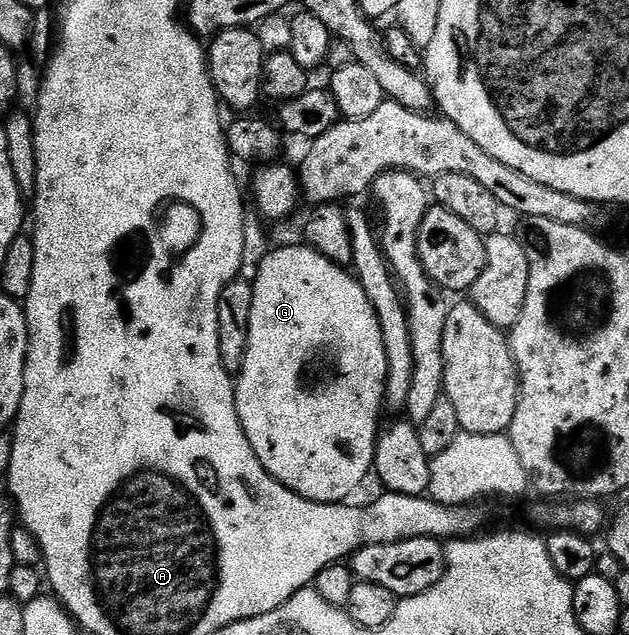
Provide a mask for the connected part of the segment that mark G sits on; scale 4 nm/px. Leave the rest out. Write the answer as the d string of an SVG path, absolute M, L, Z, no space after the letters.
M307 244L300 246L284 246L281 250L269 249L268 254L258 268L255 281L252 282L254 304L250 308L248 321L248 351L246 360L242 364L236 383L236 407L238 420L244 429L246 440L250 440L250 448L262 460L266 472L276 478L288 490L302 496L311 502L326 502L340 504L348 498L364 482L367 474L371 475L376 460L376 440L380 436L382 421L380 422L380 409L386 406L388 392L388 361L384 347L384 333L378 324L376 305L366 296L364 286L351 269L331 262Z

